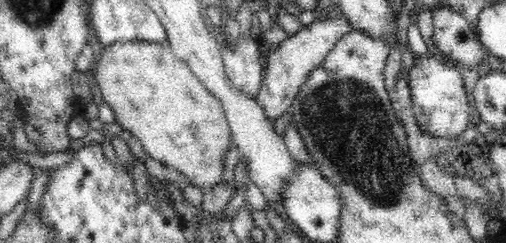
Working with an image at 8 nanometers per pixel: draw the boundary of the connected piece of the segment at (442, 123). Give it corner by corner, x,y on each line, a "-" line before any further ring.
444,55
442,60
429,56
415,56
415,63
407,72
412,110
417,120
417,127
436,138
446,142
460,137
470,124
470,103
466,96
466,88
462,74
458,71
458,61
451,56

